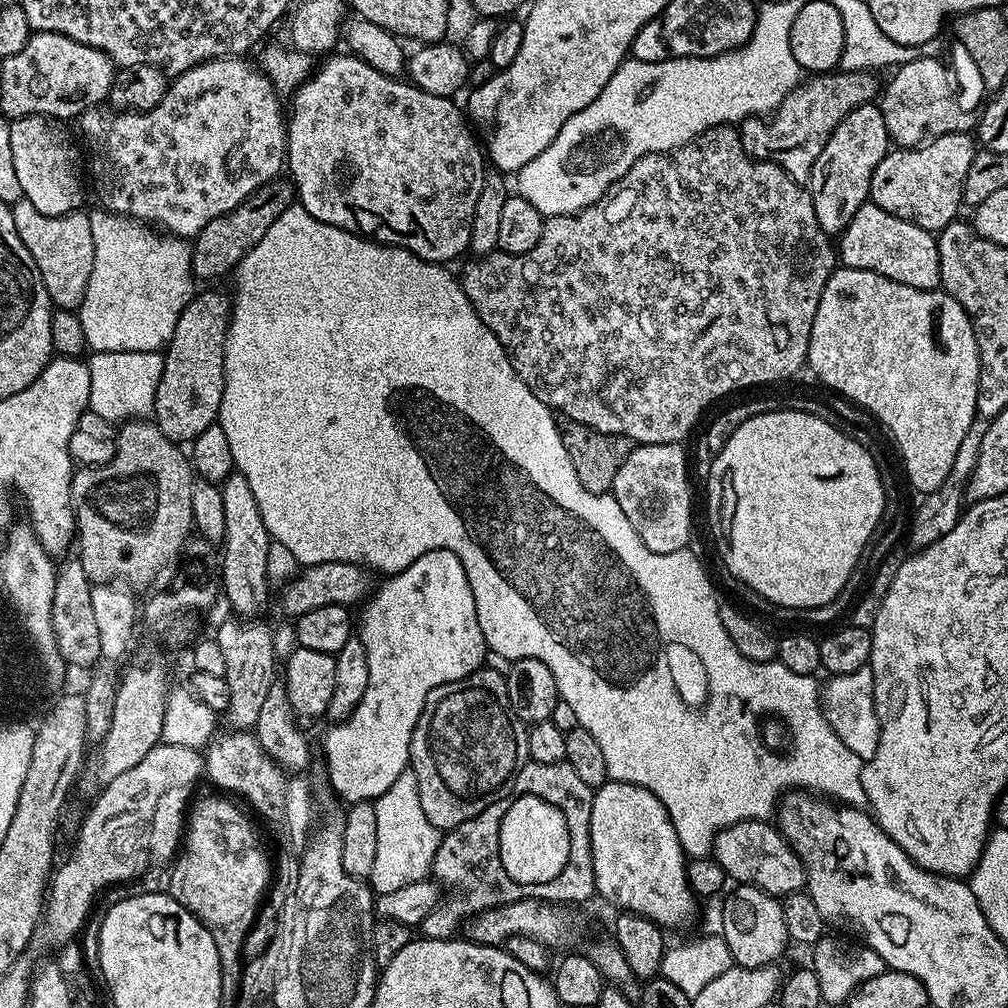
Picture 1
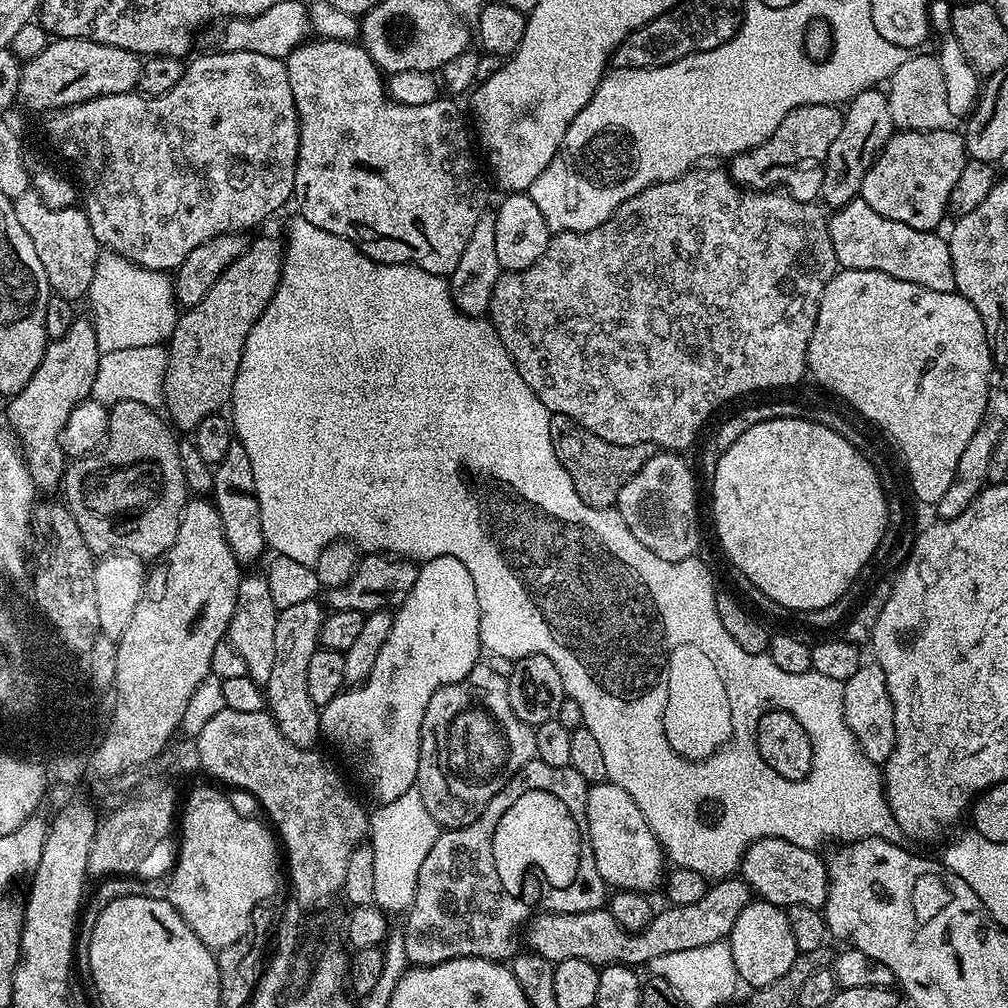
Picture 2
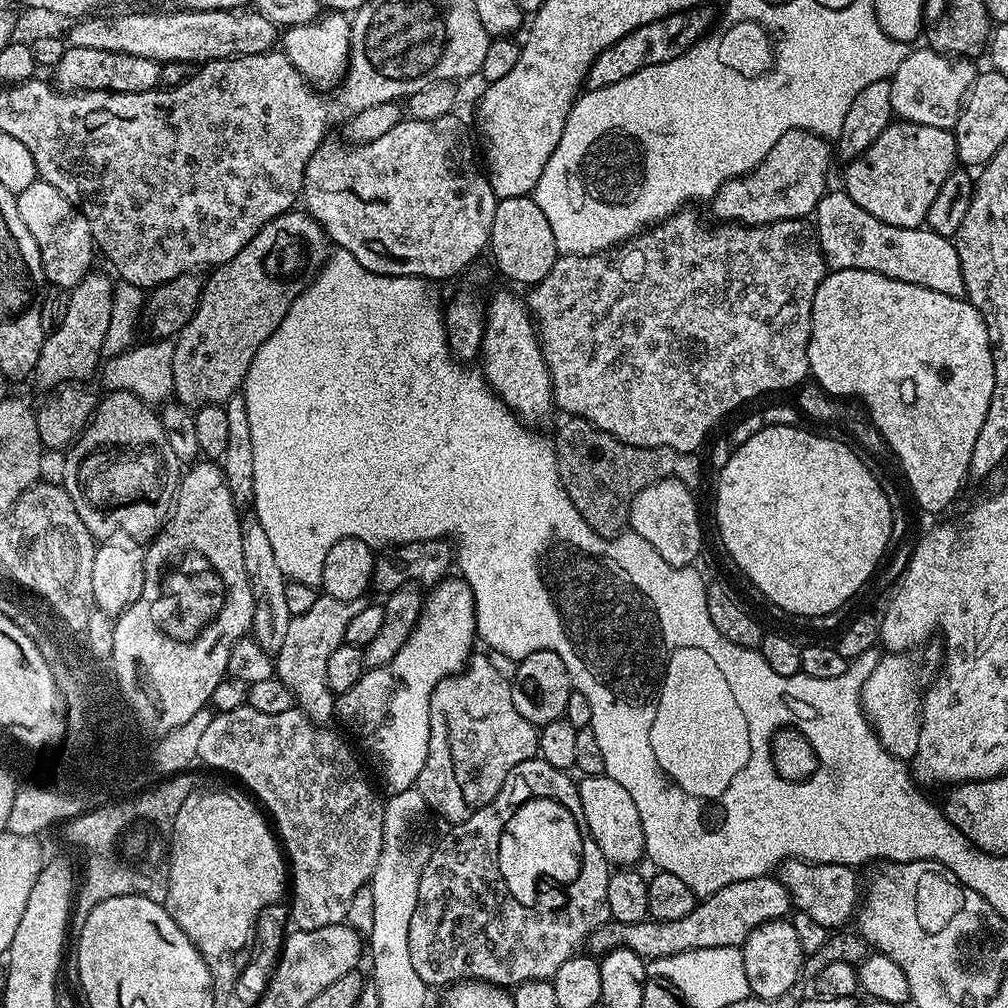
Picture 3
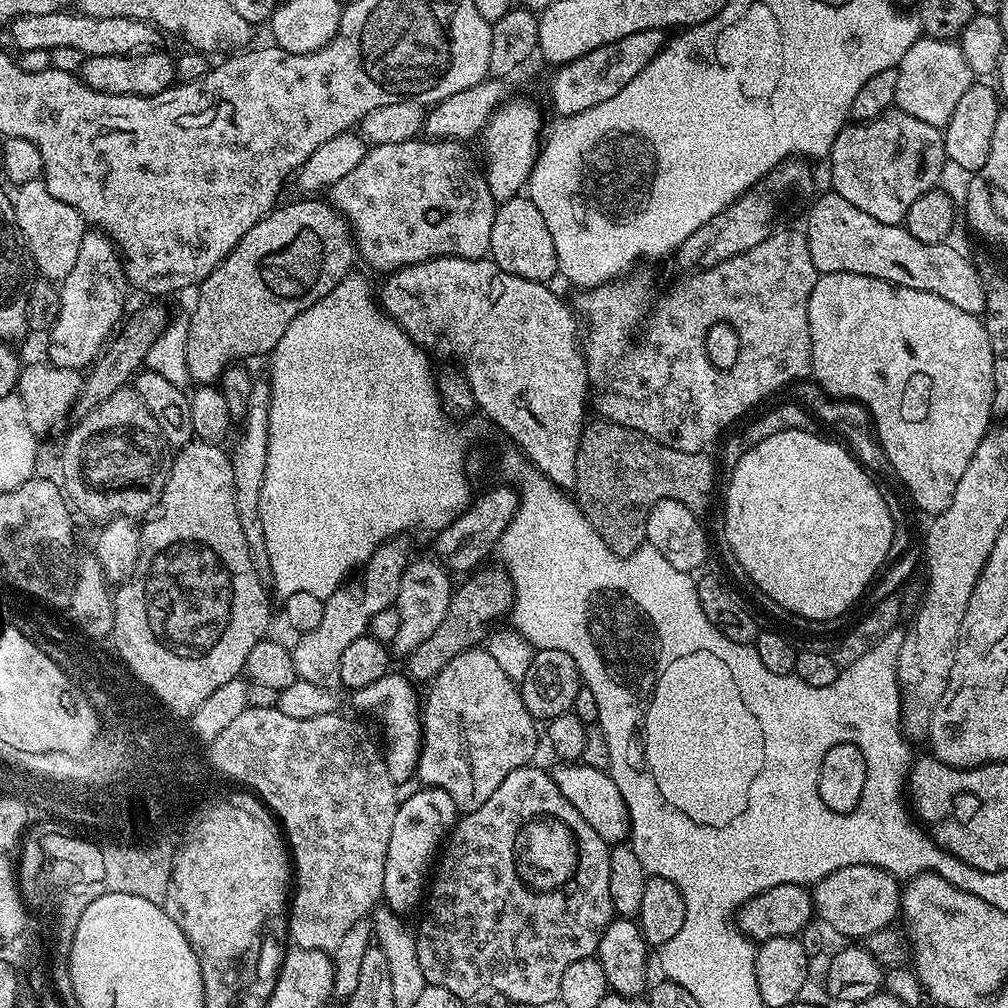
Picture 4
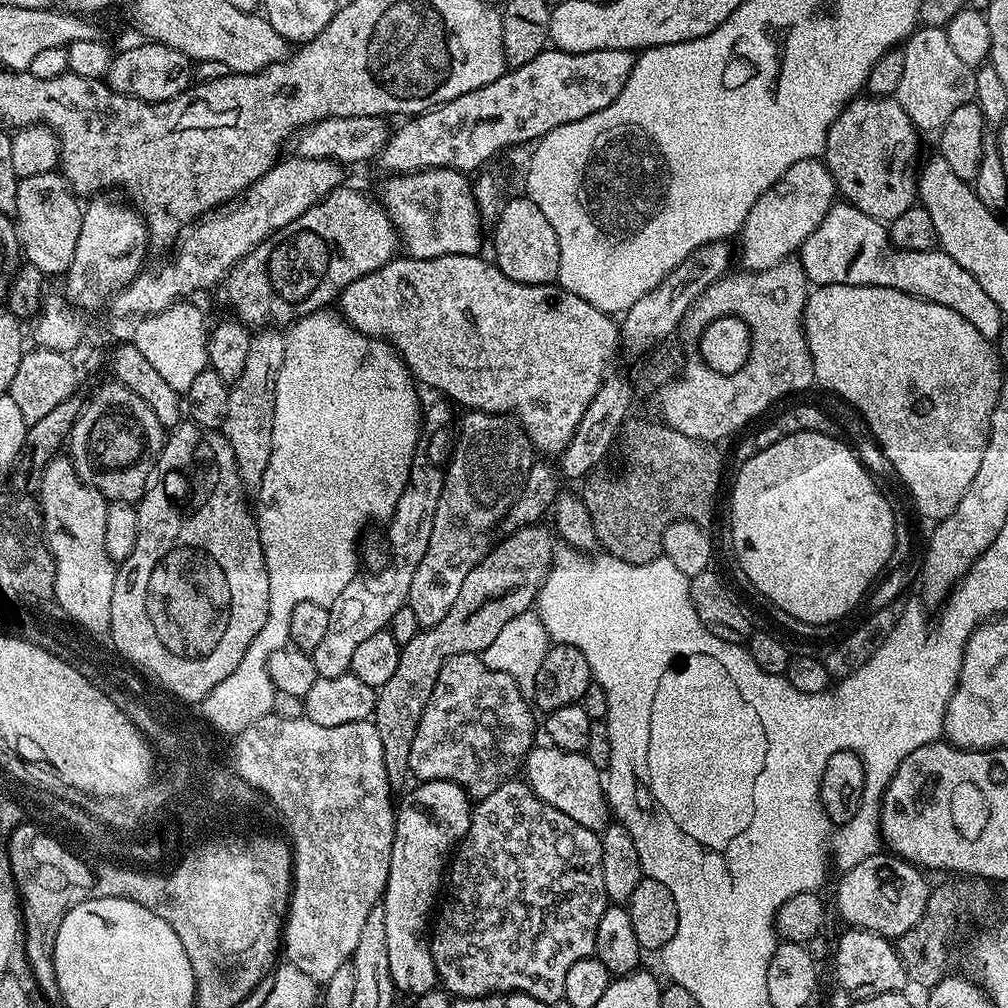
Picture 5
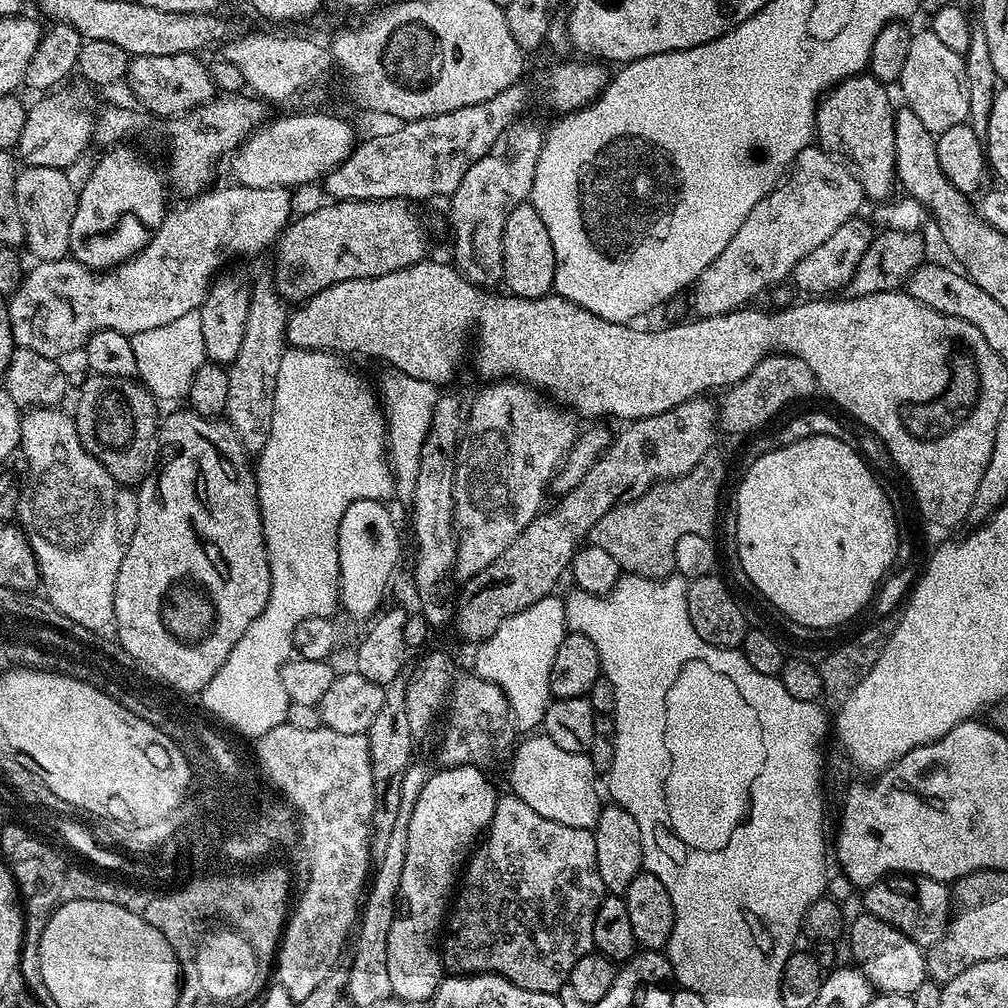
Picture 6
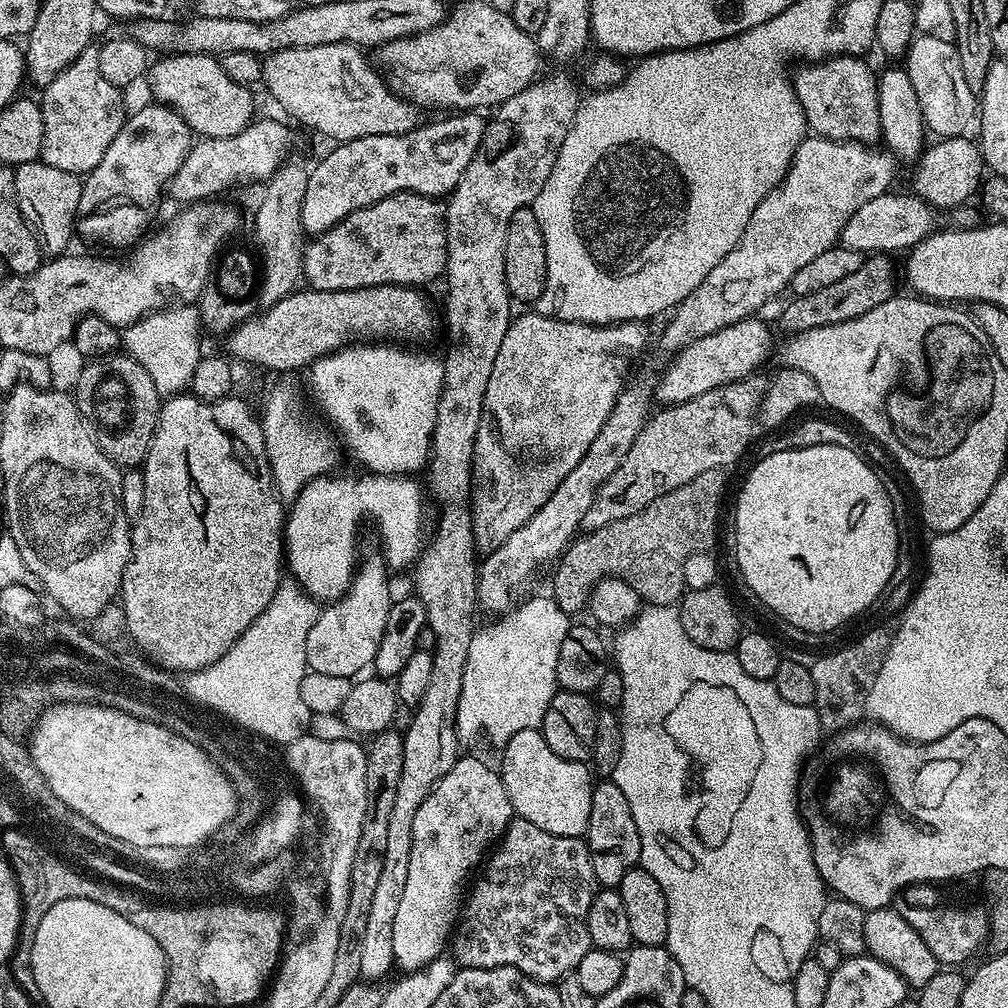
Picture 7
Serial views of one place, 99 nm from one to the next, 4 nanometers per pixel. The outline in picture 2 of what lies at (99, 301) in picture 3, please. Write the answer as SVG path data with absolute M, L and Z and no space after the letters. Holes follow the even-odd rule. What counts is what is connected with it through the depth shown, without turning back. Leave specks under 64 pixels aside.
M78 318L65 336L49 343L48 348L42 354L42 363L38 366L38 370L34 370L34 378L30 378L30 382L26 382L26 386L17 396L13 396L7 401L7 427L20 441L20 447L24 449L24 460L28 463L28 469L37 489L59 489L61 487L64 479L66 457L64 451L60 449L60 435L66 424L66 418L70 416L74 406L78 406L83 400L91 397L94 374L98 374L98 362L101 355L98 350L98 338L91 319Z

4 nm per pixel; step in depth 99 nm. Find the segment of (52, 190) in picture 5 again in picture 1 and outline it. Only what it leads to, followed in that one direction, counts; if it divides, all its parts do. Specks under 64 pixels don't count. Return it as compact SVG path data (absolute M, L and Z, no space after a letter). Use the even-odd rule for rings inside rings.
M25 199L11 205L11 210L18 238L22 238L22 246L30 250L53 305L79 309L90 282L90 270L94 270L94 234L90 234L88 216L80 210L67 212L65 216L38 214Z

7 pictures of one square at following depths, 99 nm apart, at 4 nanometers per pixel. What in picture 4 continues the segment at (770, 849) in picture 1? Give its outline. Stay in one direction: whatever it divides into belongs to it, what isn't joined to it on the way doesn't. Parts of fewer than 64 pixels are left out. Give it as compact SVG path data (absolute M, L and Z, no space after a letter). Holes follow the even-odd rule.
M842 866L842 870L834 870L823 876L811 889L812 906L815 915L838 935L863 938L866 934L874 934L874 930L889 927L895 916L897 919L901 891L901 881L878 866Z

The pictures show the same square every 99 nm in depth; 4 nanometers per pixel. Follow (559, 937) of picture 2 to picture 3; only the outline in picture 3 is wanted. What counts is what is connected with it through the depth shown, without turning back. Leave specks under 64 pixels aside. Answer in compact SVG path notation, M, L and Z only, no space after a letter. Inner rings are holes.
M775 875L744 878L742 882L722 886L722 890L701 899L696 908L686 914L686 918L678 918L674 922L649 918L637 924L623 924L612 920L592 932L586 948L592 954L612 952L616 948L634 950L634 954L641 956L645 962L703 948L740 948L748 935L758 930L758 926L785 919L793 908L786 886L782 886Z

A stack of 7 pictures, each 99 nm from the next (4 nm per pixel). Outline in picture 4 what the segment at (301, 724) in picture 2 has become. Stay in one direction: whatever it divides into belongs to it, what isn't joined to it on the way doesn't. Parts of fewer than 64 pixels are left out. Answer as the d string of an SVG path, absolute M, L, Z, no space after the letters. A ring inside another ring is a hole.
M401 534L386 541L365 561L352 584L343 585L327 597L322 610L322 622L318 622L314 630L303 633L296 645L291 645L294 670L299 679L314 682L314 686L322 688L335 689L340 684L338 662L342 662L346 646L369 631L374 614L395 605L399 583L412 554L408 539L407 535Z

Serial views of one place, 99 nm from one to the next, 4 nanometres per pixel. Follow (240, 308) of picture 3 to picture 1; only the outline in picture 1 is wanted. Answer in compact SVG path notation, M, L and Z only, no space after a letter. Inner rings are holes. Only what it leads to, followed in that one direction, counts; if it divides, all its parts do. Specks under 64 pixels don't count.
M203 292L193 296L186 310L182 310L182 318L178 318L178 326L174 326L174 334L163 349L162 378L152 411L158 430L181 446L198 438L206 426L217 423L224 389L224 343L230 300L220 292Z

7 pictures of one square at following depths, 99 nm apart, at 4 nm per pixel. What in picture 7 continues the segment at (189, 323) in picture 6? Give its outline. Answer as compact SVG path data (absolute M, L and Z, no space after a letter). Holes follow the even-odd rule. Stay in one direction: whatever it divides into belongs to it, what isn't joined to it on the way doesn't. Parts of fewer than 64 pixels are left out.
M195 303L169 306L153 310L138 322L129 324L122 332L122 348L150 374L161 397L167 398L183 393L194 378L194 366L198 366L202 349L196 341L196 331L201 331L200 309Z

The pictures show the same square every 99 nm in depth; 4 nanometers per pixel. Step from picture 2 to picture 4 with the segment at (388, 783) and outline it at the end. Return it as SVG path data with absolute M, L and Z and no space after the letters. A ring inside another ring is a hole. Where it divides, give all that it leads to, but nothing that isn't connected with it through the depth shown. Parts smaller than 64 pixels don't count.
M389 674L378 678L378 682L370 682L370 686L362 686L351 693L352 704L360 712L373 716L384 731L382 751L384 761L390 770L390 778L394 781L413 779L416 764L420 760L422 743L422 700L416 697L407 675Z

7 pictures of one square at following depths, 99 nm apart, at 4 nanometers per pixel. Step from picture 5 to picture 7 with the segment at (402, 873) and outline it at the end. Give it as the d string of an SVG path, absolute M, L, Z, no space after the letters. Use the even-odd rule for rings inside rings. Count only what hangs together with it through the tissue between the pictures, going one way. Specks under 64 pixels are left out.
M461 755L455 766L436 783L426 802L418 806L418 814L414 814L410 870L406 873L402 902L398 902L398 915L394 918L395 967L401 968L401 973L411 974L425 968L449 947L462 911L466 885L513 818L510 798L499 771L472 756Z

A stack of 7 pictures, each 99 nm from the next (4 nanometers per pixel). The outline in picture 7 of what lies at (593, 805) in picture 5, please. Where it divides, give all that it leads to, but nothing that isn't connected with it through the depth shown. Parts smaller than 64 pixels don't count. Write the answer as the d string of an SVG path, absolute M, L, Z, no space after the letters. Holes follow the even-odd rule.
M534 728L518 730L518 734L503 745L502 752L504 757L498 763L498 771L513 813L550 834L583 837L590 822L593 773L581 761L558 758L558 754L546 746L546 738Z

